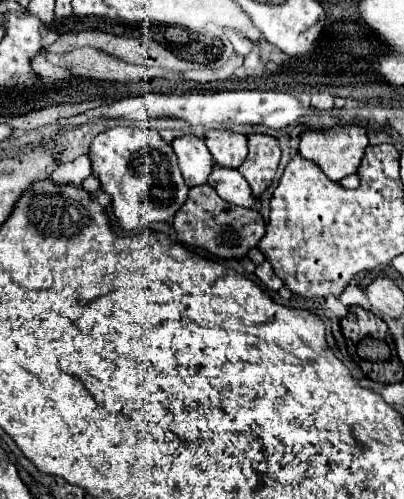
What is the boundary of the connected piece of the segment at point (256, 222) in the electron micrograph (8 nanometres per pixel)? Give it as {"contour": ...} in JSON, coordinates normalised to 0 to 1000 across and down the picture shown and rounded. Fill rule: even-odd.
{"contour":[[[500,369],[500,373],[470,377],[460,409],[441,421],[441,433],[431,433],[431,461],[441,481],[460,493],[500,497],[535,517],[594,521],[594,517],[609,517],[614,501],[639,493],[644,477],[658,465],[658,449],[639,421],[589,417],[550,401],[520,369]]]}

